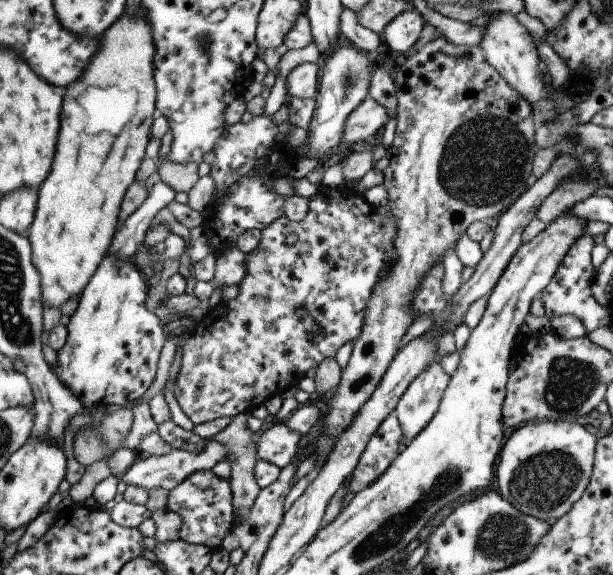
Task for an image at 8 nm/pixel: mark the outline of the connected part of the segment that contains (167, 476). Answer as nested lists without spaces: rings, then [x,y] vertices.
[[[206,439],[206,448],[202,452],[186,451],[183,449],[174,449],[170,454],[163,456],[150,455],[148,458],[137,462],[120,478],[127,486],[138,486],[150,491],[151,489],[161,487],[171,492],[177,488],[186,478],[189,478],[197,471],[210,471],[220,462],[227,461],[227,449],[216,440]]]

